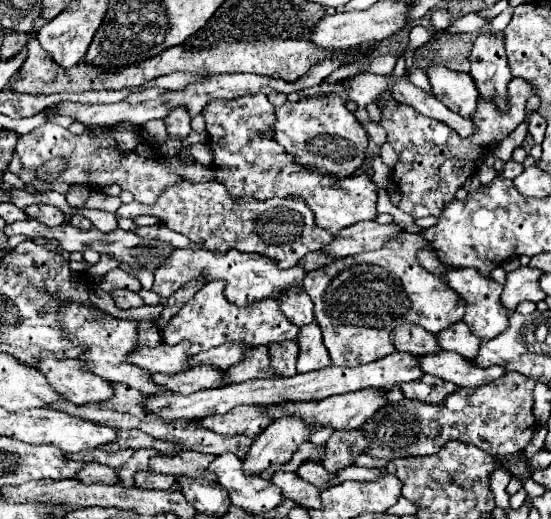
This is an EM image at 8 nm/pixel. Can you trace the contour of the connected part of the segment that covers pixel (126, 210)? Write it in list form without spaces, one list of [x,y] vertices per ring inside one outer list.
[[[180,182],[172,184],[172,188],[166,188],[160,194],[160,200],[156,204],[146,206],[138,200],[130,204],[122,204],[116,212],[124,218],[136,218],[136,216],[156,216],[160,218],[170,230],[180,232],[188,236],[194,244],[206,246],[212,252],[228,252],[232,248],[240,252],[254,252],[272,256],[280,268],[292,268],[292,264],[298,264],[298,260],[314,250],[320,250],[332,240],[330,232],[324,232],[324,228],[316,226],[314,214],[302,200],[290,200],[290,198],[272,198],[272,200],[252,200],[244,198],[240,202],[234,202],[226,188],[218,182]]]

